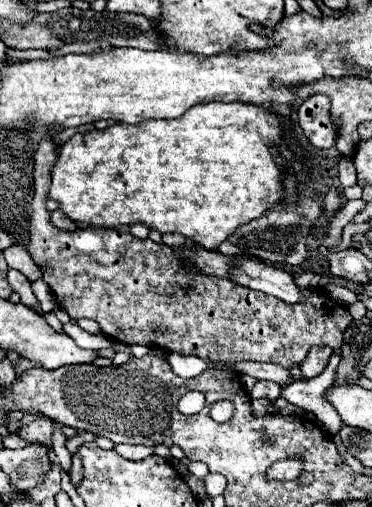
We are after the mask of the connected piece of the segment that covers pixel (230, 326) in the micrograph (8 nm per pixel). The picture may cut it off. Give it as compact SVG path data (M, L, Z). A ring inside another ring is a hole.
M60 124L56 128L50 128L34 154L34 200L30 220L32 240L28 252L38 266L48 266L44 280L52 288L56 302L68 312L72 320L92 318L100 324L106 336L124 344L160 346L172 352L196 354L200 358L234 364L252 360L276 362L284 368L292 368L306 358L312 346L342 346L342 332L350 324L350 316L346 312L346 306L338 306L328 298L328 294L324 294L324 300L284 304L274 296L264 296L262 292L244 288L226 278L210 278L202 272L198 272L198 276L192 276L186 264L180 262L166 244L154 244L150 238L138 240L124 228L80 228L74 232L54 228L50 222L50 212L46 210L46 196L50 188L50 170L58 160L58 144L54 142L54 134L62 130L64 128L60 128Z

